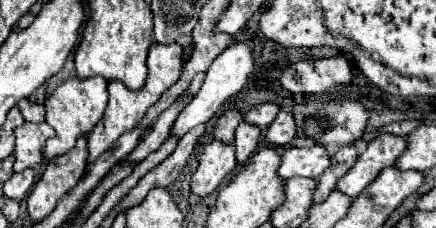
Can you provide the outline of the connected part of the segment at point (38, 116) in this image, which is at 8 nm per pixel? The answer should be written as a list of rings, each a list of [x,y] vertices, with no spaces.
[[[23,100],[23,102],[19,102],[19,110],[27,122],[33,122],[33,124],[45,122],[45,106],[43,104]]]

